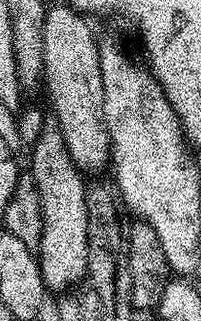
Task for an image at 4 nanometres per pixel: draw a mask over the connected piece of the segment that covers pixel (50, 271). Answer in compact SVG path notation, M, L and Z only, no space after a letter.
M45 124L42 135L37 141L31 142L32 165L30 171L34 175L34 183L38 183L38 199L42 199L42 239L38 246L38 260L45 290L63 294L71 285L82 282L88 276L88 216L86 215L86 188L85 174L70 159L70 151L66 151L66 139L62 139L62 131L55 124Z

